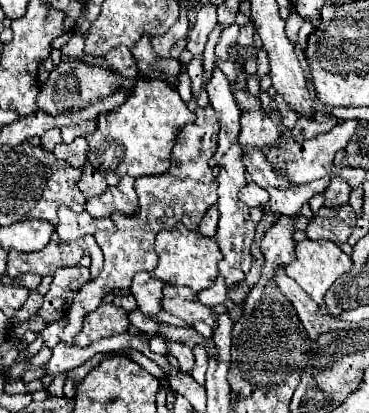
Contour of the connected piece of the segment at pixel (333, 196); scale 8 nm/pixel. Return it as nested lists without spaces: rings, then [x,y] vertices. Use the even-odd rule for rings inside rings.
[[[332,178],[332,182],[328,184],[328,188],[326,188],[326,192],[324,192],[324,196],[326,196],[324,206],[328,206],[328,208],[338,208],[338,206],[348,204],[350,192],[352,192],[352,188],[348,186],[346,180],[342,180],[342,178]]]

